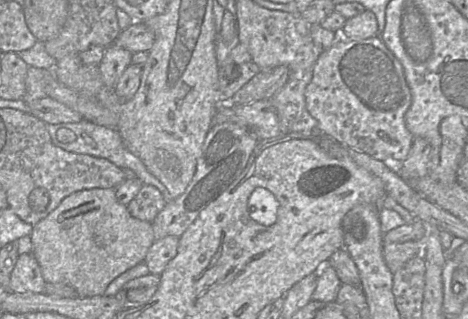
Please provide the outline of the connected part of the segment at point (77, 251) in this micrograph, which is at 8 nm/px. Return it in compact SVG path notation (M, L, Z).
M115 188L85 189L65 197L61 203L33 226L32 253L38 261L46 283L63 283L73 287L78 298L100 296L110 282L123 272L142 263L155 241L151 222L133 217L127 205L116 198Z

